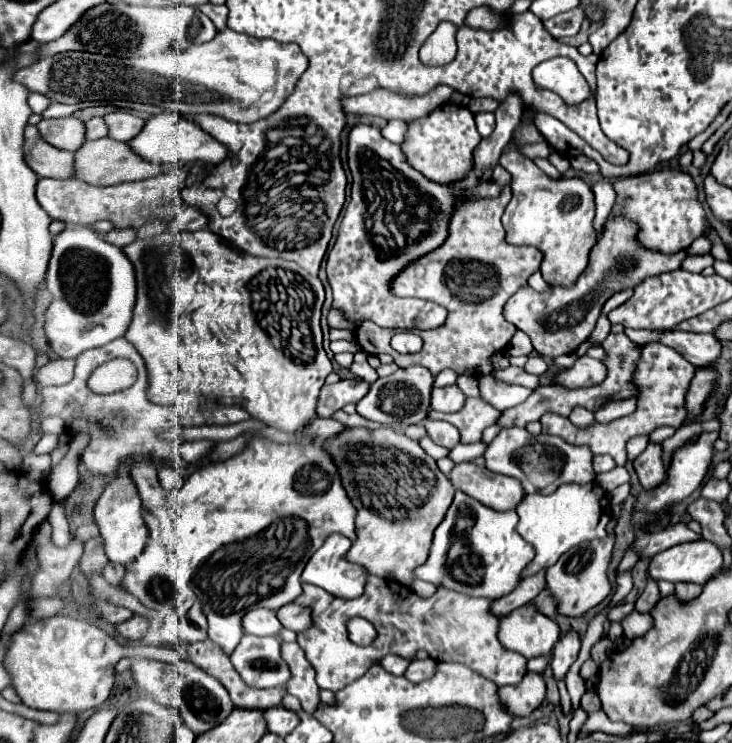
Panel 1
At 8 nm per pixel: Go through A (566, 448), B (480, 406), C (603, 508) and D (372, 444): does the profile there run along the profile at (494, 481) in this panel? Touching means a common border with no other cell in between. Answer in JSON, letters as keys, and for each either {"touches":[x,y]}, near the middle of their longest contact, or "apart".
{"A":{"touches":[509,477]},"B":"apart","C":{"touches":[519,502]},"D":{"touches":[451,482]}}

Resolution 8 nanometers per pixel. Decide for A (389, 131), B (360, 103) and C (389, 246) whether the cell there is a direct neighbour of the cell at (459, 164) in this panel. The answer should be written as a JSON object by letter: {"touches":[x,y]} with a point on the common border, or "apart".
{"A":{"touches":[405,132]},"B":{"touches":[424,115]},"C":{"touches":[420,171]}}

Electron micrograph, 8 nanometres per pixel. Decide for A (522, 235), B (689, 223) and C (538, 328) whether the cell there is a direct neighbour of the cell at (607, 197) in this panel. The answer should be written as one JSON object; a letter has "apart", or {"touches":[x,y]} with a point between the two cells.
{"A":{"touches":[595,210]},"B":{"touches":[615,196]},"C":{"touches":[602,225]}}

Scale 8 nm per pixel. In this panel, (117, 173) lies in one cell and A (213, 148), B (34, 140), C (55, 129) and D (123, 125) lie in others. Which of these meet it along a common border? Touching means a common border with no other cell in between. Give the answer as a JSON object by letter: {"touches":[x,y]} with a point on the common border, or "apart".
{"A":{"touches":[140,156]},"B":{"touches":[73,164]},"C":{"touches":[79,146]},"D":{"touches":[117,140]}}

